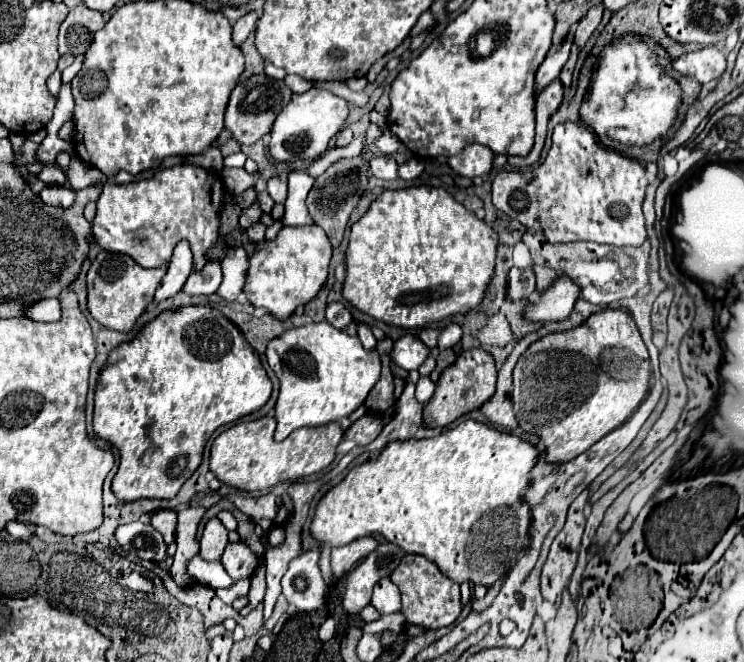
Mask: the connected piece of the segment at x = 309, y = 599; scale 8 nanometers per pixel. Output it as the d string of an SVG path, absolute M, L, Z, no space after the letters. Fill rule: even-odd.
M320 550L302 552L290 562L288 572L282 578L282 594L288 604L300 612L318 610L326 600L326 582L320 570Z

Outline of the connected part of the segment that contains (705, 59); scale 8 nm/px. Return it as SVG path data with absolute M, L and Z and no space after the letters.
M706 46L696 52L682 54L672 62L672 66L680 76L696 78L700 84L706 84L722 76L722 72L726 70L726 58L716 46Z

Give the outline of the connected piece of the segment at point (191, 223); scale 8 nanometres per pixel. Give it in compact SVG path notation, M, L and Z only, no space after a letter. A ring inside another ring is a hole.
M192 164L160 170L150 180L130 184L106 182L92 220L92 234L104 250L128 254L144 268L166 264L180 238L186 238L194 252L194 270L200 270L206 262L204 252L218 240L222 198L222 178Z

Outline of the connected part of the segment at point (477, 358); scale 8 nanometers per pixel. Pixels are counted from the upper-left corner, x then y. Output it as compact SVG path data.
M474 348L474 350L466 350L458 356L458 360L446 368L436 384L436 392L430 398L430 402L424 406L424 422L430 428L444 428L450 426L454 420L458 420L460 416L480 408L484 402L488 402L488 398L494 396L496 390L496 376L498 370L494 366L494 358L482 350L482 348Z

